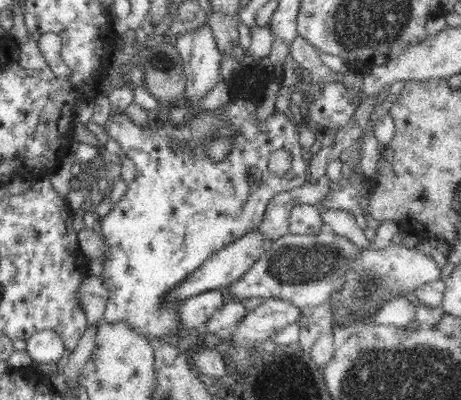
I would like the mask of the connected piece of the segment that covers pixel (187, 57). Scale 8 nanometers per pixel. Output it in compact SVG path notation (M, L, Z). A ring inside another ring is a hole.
M204 23L194 33L177 37L175 47L185 70L186 99L194 101L204 97L222 80L223 54L218 50L212 29Z

